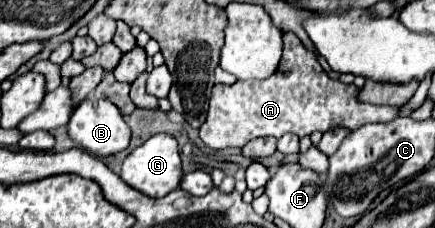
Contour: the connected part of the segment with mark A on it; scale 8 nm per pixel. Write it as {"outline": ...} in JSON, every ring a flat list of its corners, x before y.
{"outline":[[283,35,283,57,281,65,277,69,277,75,271,75,265,81,238,80,235,85,215,85,211,99,209,99,209,113,207,121,199,129,201,141,211,149,225,149,225,147,243,147,251,139,257,137,283,137,285,133,293,133,297,137,311,135,313,131,329,131,335,127,345,127,349,131,367,125,367,123,385,123,397,117,399,109,393,107,369,107,365,103,357,103,357,87,355,85,343,85,339,81,331,81,327,73,319,67,319,61,315,53,307,51,303,43,293,35]]}

